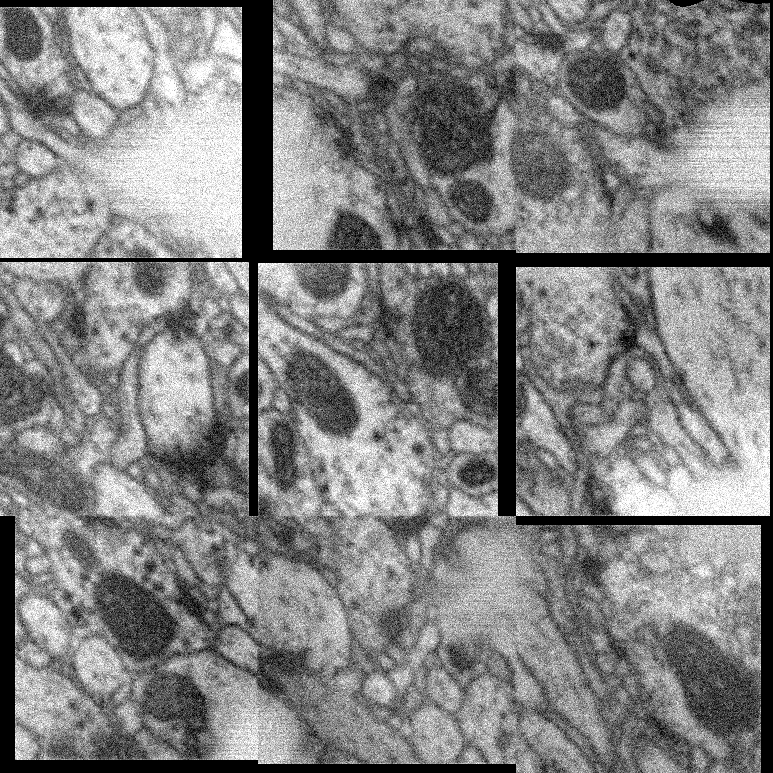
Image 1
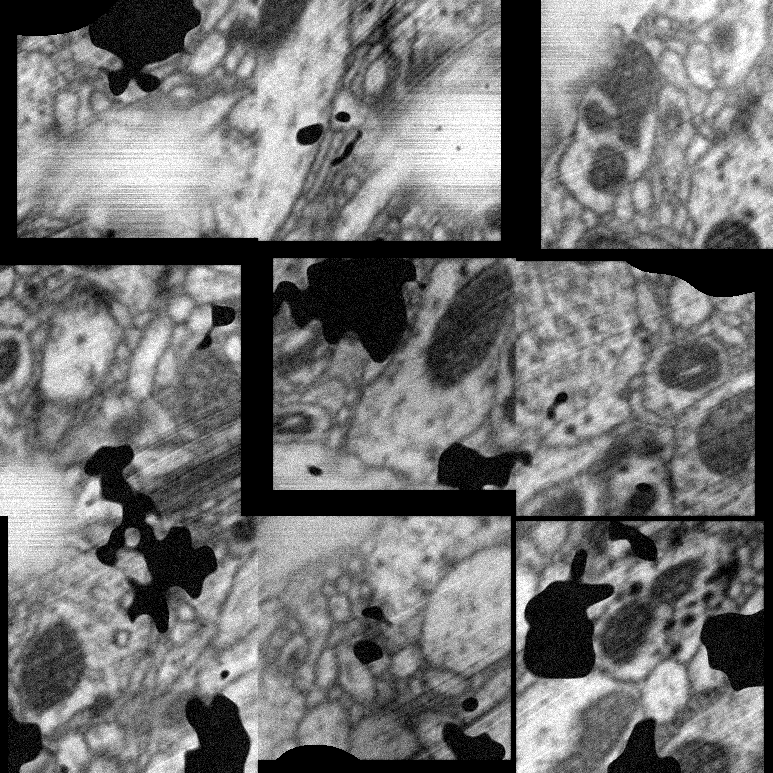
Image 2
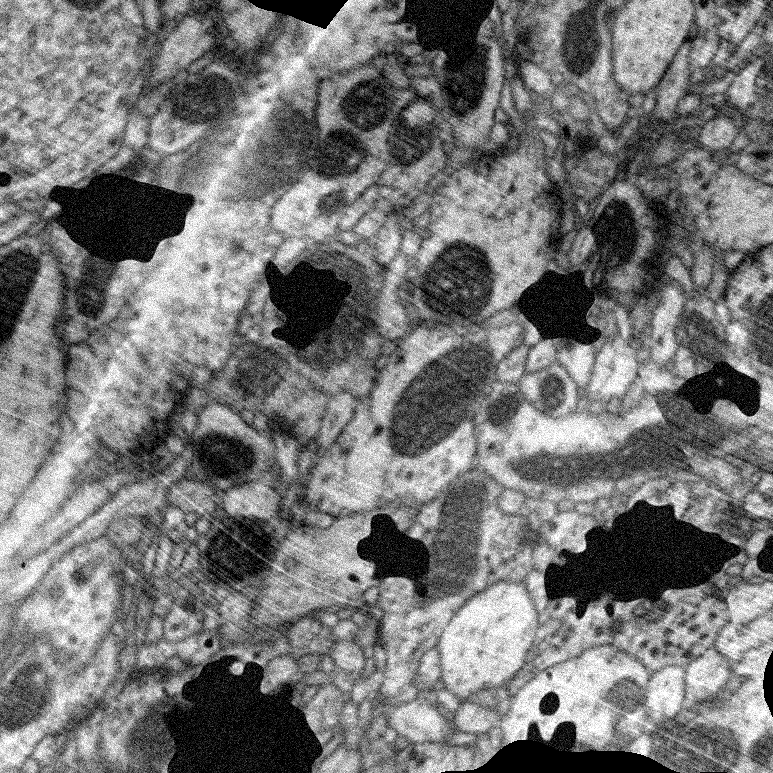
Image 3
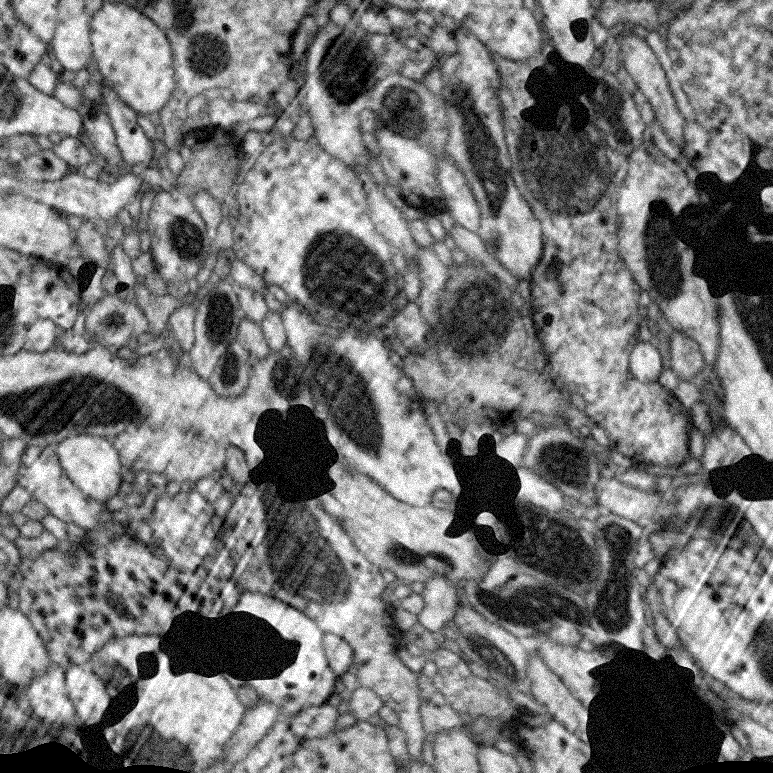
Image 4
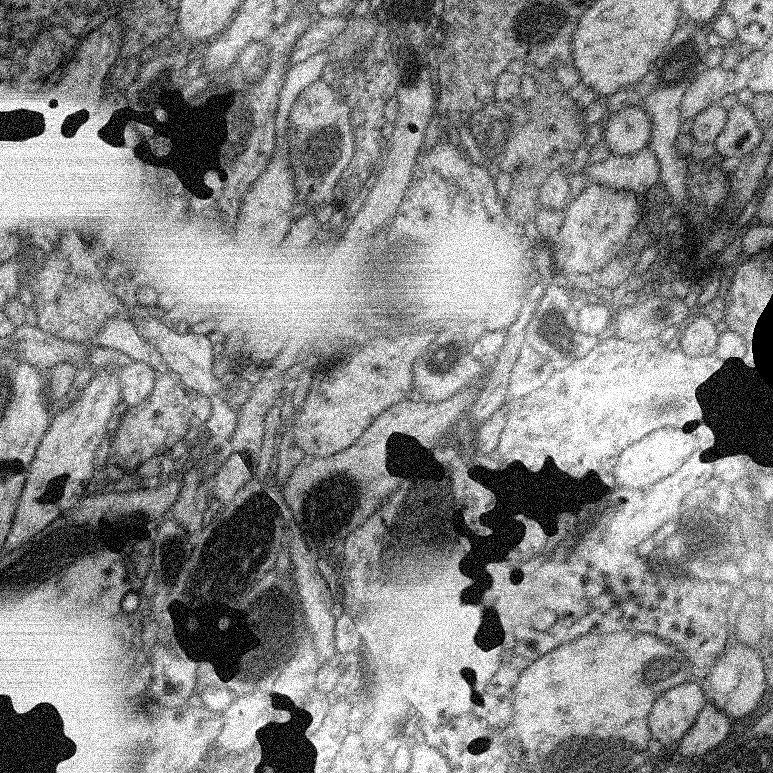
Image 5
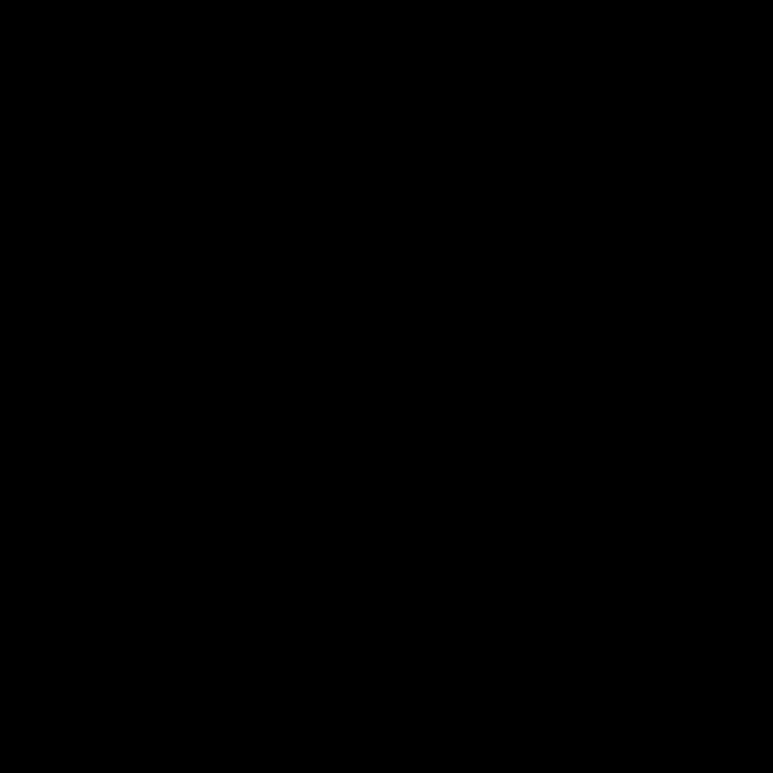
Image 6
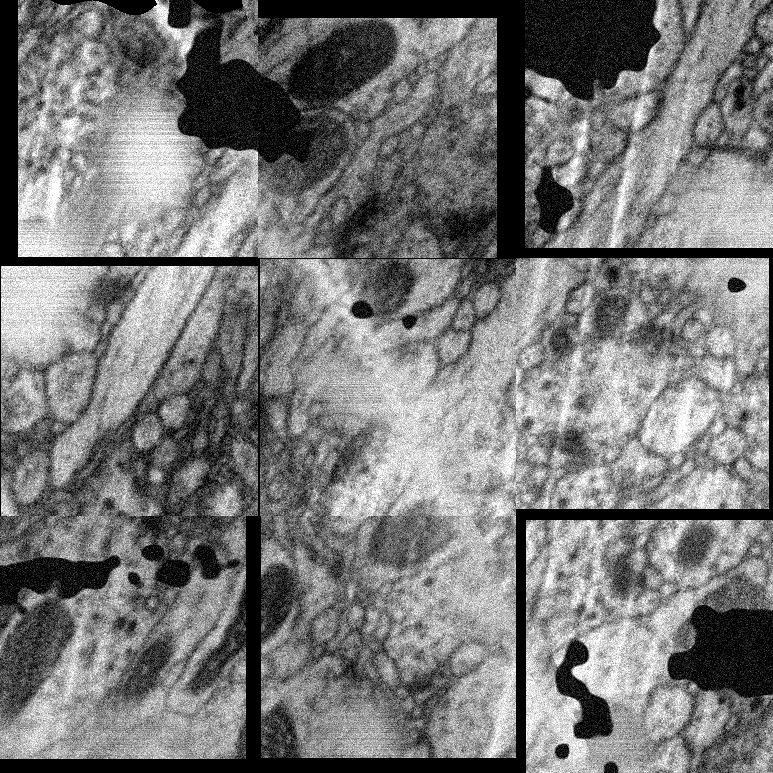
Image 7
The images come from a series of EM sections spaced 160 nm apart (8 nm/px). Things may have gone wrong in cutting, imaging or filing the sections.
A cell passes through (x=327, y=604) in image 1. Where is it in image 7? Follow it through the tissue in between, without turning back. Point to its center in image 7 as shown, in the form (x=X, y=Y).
(x=475, y=724)

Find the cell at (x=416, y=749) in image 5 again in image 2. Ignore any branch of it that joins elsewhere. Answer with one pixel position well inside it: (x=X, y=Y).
(x=497, y=688)

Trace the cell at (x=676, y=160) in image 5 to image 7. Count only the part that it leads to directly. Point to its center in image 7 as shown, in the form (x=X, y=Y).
(x=692, y=0)

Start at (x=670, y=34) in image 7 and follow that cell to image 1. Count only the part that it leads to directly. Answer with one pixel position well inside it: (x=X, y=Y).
(x=106, y=39)

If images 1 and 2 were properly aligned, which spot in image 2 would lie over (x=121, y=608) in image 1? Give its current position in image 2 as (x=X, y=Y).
(x=650, y=626)

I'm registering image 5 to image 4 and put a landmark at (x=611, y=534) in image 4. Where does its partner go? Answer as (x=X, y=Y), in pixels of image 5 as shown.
(x=181, y=541)

